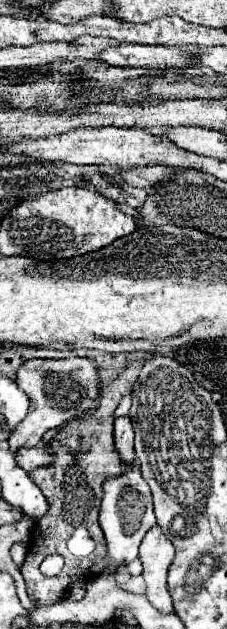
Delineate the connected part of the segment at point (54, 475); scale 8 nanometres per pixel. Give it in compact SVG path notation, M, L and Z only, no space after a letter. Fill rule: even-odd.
M135 361L133 365L123 369L113 383L101 387L99 407L93 409L89 415L83 415L81 419L69 421L63 431L55 435L51 443L55 449L55 463L29 473L29 477L35 481L35 485L41 489L41 493L49 499L51 505L49 513L37 521L37 527L33 531L35 537L31 539L27 559L21 567L31 601L41 601L41 605L53 605L65 597L65 589L69 587L69 583L89 581L105 571L107 545L99 527L103 481L107 477L115 477L123 469L119 455L113 449L111 415L117 409L121 397L131 393L139 377L141 365L143 361ZM47 555L61 555L65 559L63 571L55 577L45 577L39 571L39 565Z

